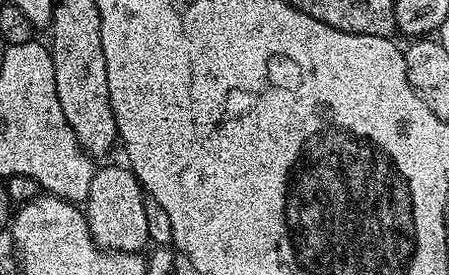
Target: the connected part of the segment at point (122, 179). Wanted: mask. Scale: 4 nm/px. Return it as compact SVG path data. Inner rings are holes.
M120 165L97 168L90 183L86 214L90 235L102 249L114 252L139 253L149 244L146 231L146 194L132 170Z

